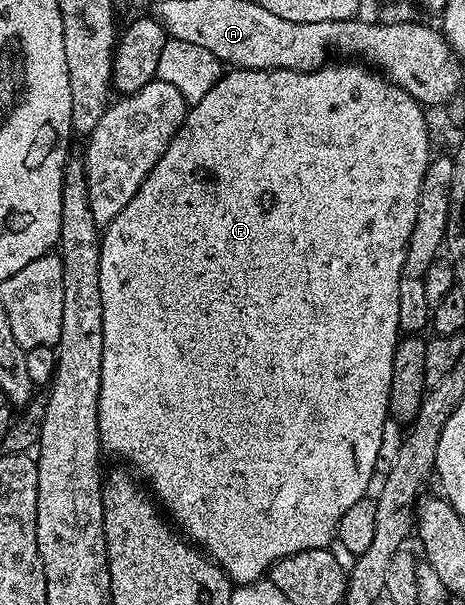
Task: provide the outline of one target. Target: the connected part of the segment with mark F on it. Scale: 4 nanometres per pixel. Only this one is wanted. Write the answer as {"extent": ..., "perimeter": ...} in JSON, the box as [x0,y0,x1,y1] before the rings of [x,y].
{"extent":[98,61,432,585],"perimeter":[[[338,61],[338,62],[342,62],[342,63],[338,63],[338,64],[336,64],[336,65],[335,65],[335,67],[333,67],[333,65],[327,65],[327,66],[324,66],[324,67],[317,67],[317,69],[316,69],[316,70],[315,70],[315,71],[289,71],[289,70],[288,70],[288,69],[276,69],[276,70],[275,70],[275,71],[243,71],[243,70],[241,70],[241,69],[230,69],[230,70],[227,70],[227,71],[226,71],[226,72],[225,72],[225,74],[223,74],[223,76],[222,76],[222,78],[220,78],[220,79],[219,79],[219,80],[218,80],[218,81],[216,81],[216,85],[214,85],[214,86],[213,86],[213,87],[212,87],[212,89],[210,89],[210,90],[208,90],[208,93],[207,93],[207,94],[205,94],[205,96],[204,96],[204,97],[203,97],[203,98],[201,98],[201,100],[200,100],[200,101],[199,101],[199,103],[196,103],[196,104],[193,104],[193,106],[191,106],[191,107],[190,107],[190,108],[189,108],[189,110],[187,110],[187,112],[186,112],[186,119],[185,119],[185,120],[184,120],[184,121],[183,121],[183,123],[182,123],[182,124],[181,124],[181,125],[180,125],[180,127],[179,127],[179,128],[178,128],[178,131],[177,131],[177,133],[175,133],[175,135],[174,135],[174,136],[173,136],[173,137],[172,137],[172,139],[171,139],[171,141],[170,141],[170,143],[169,143],[169,144],[168,144],[168,145],[167,145],[167,148],[166,148],[166,149],[164,149],[164,151],[163,151],[163,155],[162,155],[162,156],[161,156],[161,157],[159,157],[159,160],[158,160],[158,161],[156,161],[156,163],[155,163],[155,167],[154,167],[154,168],[153,168],[153,169],[152,169],[152,170],[151,170],[151,171],[150,171],[150,172],[148,172],[148,173],[147,173],[147,177],[146,177],[146,179],[145,179],[145,180],[144,180],[144,181],[143,181],[143,183],[142,183],[142,184],[141,184],[141,185],[140,185],[140,187],[139,187],[139,191],[138,191],[138,192],[136,192],[136,194],[135,194],[135,196],[134,196],[134,197],[132,197],[132,199],[131,199],[131,200],[130,200],[130,201],[128,201],[128,205],[125,205],[125,207],[124,207],[124,209],[121,209],[121,210],[120,210],[120,213],[118,213],[118,214],[117,214],[117,215],[116,215],[116,217],[115,217],[115,219],[114,219],[114,220],[113,220],[113,221],[111,221],[111,223],[110,223],[110,224],[108,224],[108,225],[106,225],[106,226],[105,226],[105,227],[104,227],[104,230],[103,230],[103,231],[102,231],[102,232],[101,232],[101,235],[100,235],[100,305],[101,305],[101,306],[102,306],[102,320],[103,320],[103,321],[104,321],[104,353],[103,353],[103,354],[102,354],[102,356],[101,356],[101,357],[100,357],[100,401],[99,401],[99,402],[98,402],[98,433],[99,433],[99,435],[100,435],[100,441],[101,441],[101,442],[102,442],[102,450],[103,450],[103,452],[105,452],[105,454],[106,454],[106,455],[107,455],[107,456],[109,456],[109,455],[115,455],[115,457],[116,457],[116,458],[118,458],[118,459],[127,459],[127,461],[128,461],[128,462],[130,462],[130,463],[131,463],[131,465],[130,465],[130,464],[129,464],[129,466],[130,466],[130,467],[131,467],[131,468],[133,468],[133,470],[134,470],[134,471],[135,471],[135,472],[137,472],[137,474],[138,474],[138,475],[139,475],[139,476],[141,476],[141,478],[142,478],[142,479],[143,479],[143,480],[145,480],[145,482],[146,482],[146,483],[147,483],[147,484],[148,484],[148,487],[149,487],[149,483],[148,483],[148,482],[150,482],[150,487],[151,487],[151,488],[150,488],[150,487],[149,487],[149,490],[150,490],[150,491],[151,491],[151,492],[152,492],[152,495],[153,495],[153,498],[154,498],[154,499],[155,499],[155,500],[157,500],[157,502],[158,502],[158,503],[159,503],[159,504],[160,504],[160,507],[161,507],[161,510],[162,510],[162,511],[163,511],[163,512],[165,512],[165,514],[166,514],[166,515],[167,515],[167,516],[169,516],[169,518],[170,518],[170,519],[171,519],[171,520],[172,520],[172,523],[173,523],[173,526],[174,526],[174,527],[175,527],[175,528],[177,528],[177,530],[178,530],[178,531],[179,531],[179,532],[181,532],[181,534],[182,534],[182,535],[183,535],[183,536],[185,536],[185,538],[186,538],[186,539],[187,539],[187,540],[189,540],[189,542],[191,542],[191,543],[193,543],[193,544],[195,544],[195,545],[197,545],[197,546],[198,546],[198,547],[199,547],[199,548],[201,548],[201,550],[202,550],[202,551],[203,551],[203,552],[205,552],[205,554],[207,554],[207,555],[209,555],[209,556],[210,556],[210,558],[211,558],[211,559],[213,559],[213,560],[214,560],[214,562],[215,562],[215,563],[217,563],[217,564],[218,564],[218,566],[219,566],[219,567],[221,567],[221,568],[222,568],[222,572],[224,572],[224,574],[225,574],[225,575],[226,575],[226,576],[227,576],[227,577],[229,577],[229,579],[230,579],[230,582],[231,582],[231,584],[234,584],[234,585],[241,585],[241,584],[243,584],[243,583],[257,583],[257,582],[258,582],[258,580],[259,580],[259,579],[261,579],[261,578],[263,578],[263,576],[265,576],[265,575],[266,575],[266,574],[267,574],[267,572],[269,572],[269,570],[270,570],[270,568],[271,568],[271,567],[273,567],[273,565],[274,565],[274,563],[275,563],[275,562],[276,562],[276,561],[280,561],[280,560],[281,560],[281,559],[283,559],[283,558],[284,558],[284,557],[288,557],[288,556],[289,556],[289,555],[291,555],[291,554],[292,554],[292,553],[300,553],[300,552],[301,552],[301,551],[307,551],[307,550],[308,550],[308,549],[320,549],[320,548],[321,548],[321,547],[324,547],[324,548],[329,548],[329,547],[330,547],[330,546],[331,546],[331,544],[333,544],[333,543],[334,543],[334,542],[335,542],[335,539],[336,539],[336,532],[337,532],[337,530],[338,530],[338,522],[339,522],[339,521],[340,521],[340,517],[344,517],[344,513],[348,513],[348,509],[352,509],[352,505],[356,505],[356,501],[360,501],[360,500],[361,500],[361,499],[363,499],[363,498],[364,498],[364,496],[365,496],[365,495],[366,495],[366,494],[367,494],[367,492],[369,492],[369,491],[366,491],[366,490],[368,490],[368,489],[369,489],[369,487],[370,487],[370,478],[372,478],[372,477],[373,477],[373,475],[374,475],[374,470],[376,470],[376,469],[377,469],[377,467],[378,467],[378,454],[380,454],[380,453],[381,453],[381,451],[382,451],[382,434],[384,434],[384,433],[385,433],[385,431],[386,431],[386,423],[387,423],[387,424],[388,424],[388,416],[389,416],[389,414],[390,414],[390,390],[391,390],[391,389],[392,389],[392,357],[393,357],[393,356],[394,356],[394,354],[395,354],[395,353],[396,353],[396,345],[397,345],[397,344],[398,344],[398,341],[399,341],[399,338],[400,338],[400,332],[399,332],[399,330],[398,330],[398,326],[399,326],[399,325],[400,325],[400,273],[401,273],[401,272],[402,272],[402,270],[403,270],[403,269],[404,269],[404,257],[405,257],[405,256],[406,256],[406,250],[407,250],[407,249],[408,249],[408,241],[409,241],[409,240],[410,240],[410,234],[411,234],[411,233],[412,233],[412,225],[416,225],[416,205],[417,205],[417,204],[418,204],[418,202],[419,202],[419,201],[420,201],[420,185],[421,185],[421,184],[422,184],[422,182],[423,182],[423,181],[424,181],[424,173],[425,173],[425,172],[426,172],[426,170],[427,170],[427,169],[428,169],[428,165],[429,165],[429,164],[430,164],[430,160],[431,160],[431,158],[432,158],[432,150],[431,150],[431,151],[430,151],[430,127],[429,127],[429,125],[428,125],[428,124],[426,124],[426,114],[428,114],[428,111],[427,111],[427,108],[426,108],[426,107],[425,107],[425,106],[423,106],[423,104],[421,104],[421,103],[419,103],[419,102],[418,102],[418,100],[416,100],[416,99],[413,99],[413,98],[412,98],[412,96],[411,96],[411,95],[409,95],[409,93],[408,93],[408,92],[407,92],[407,91],[405,91],[405,90],[404,90],[404,89],[400,89],[400,88],[399,88],[399,87],[397,87],[397,86],[396,86],[396,85],[395,85],[395,84],[394,84],[394,83],[391,83],[391,82],[390,82],[390,80],[389,80],[389,79],[387,79],[387,78],[385,78],[385,77],[383,77],[383,76],[382,76],[382,75],[381,75],[381,74],[378,74],[378,73],[375,73],[375,72],[374,72],[374,71],[373,71],[373,70],[371,70],[371,68],[370,68],[370,67],[369,67],[369,66],[366,66],[366,65],[359,65],[359,64],[358,64],[358,63],[357,63],[357,62],[354,62],[354,61]]]}

